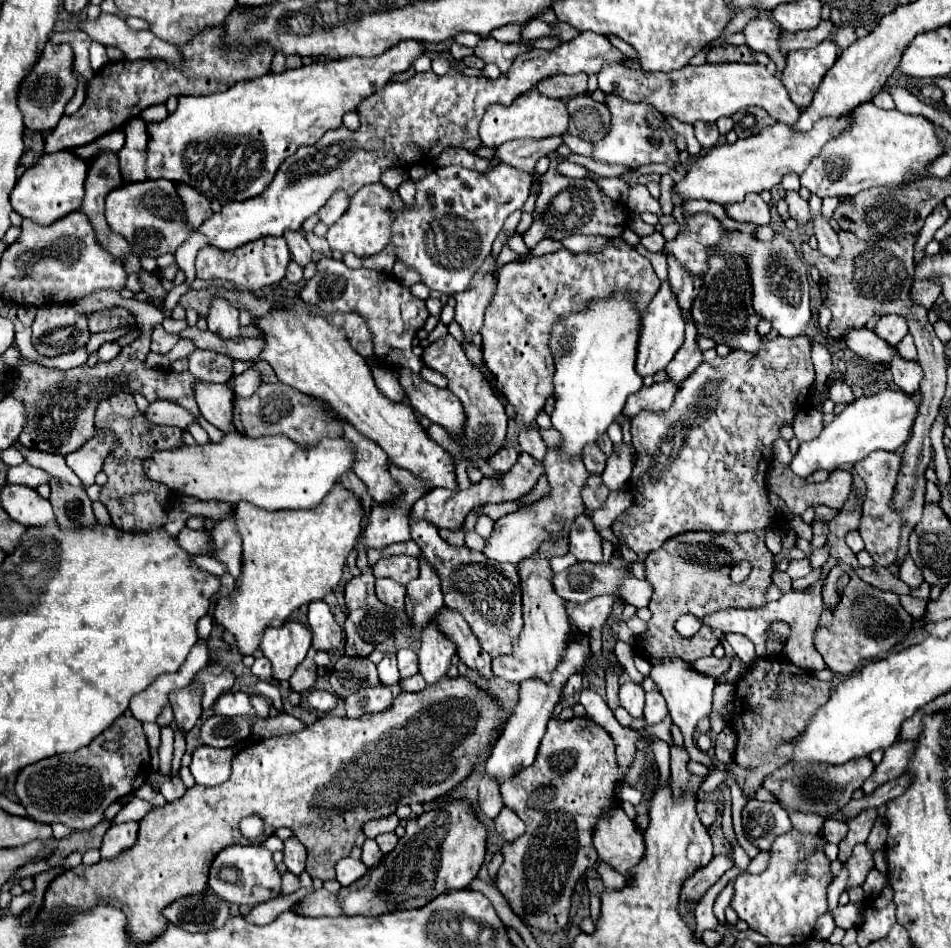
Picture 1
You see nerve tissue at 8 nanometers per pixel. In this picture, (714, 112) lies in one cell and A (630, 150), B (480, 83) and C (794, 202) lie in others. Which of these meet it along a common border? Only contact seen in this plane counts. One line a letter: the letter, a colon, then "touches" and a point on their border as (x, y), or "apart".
A: touches (638, 102)
B: touches (620, 64)
C: apart

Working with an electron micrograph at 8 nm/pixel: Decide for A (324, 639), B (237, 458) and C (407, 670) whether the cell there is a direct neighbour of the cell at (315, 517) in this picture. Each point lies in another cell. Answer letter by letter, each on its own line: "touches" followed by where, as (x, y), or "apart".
A: touches (314, 599)
B: touches (286, 509)
C: apart

